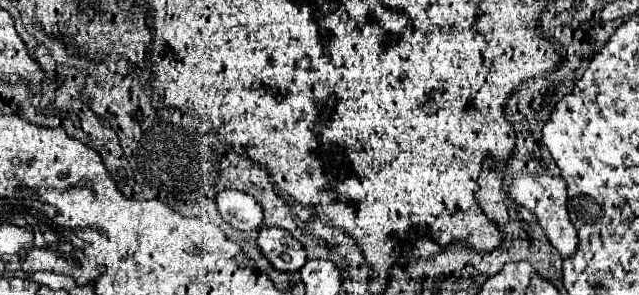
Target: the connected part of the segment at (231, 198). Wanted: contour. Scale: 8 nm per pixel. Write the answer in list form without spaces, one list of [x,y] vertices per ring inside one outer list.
[[[224,190],[216,198],[218,212],[236,230],[258,230],[264,222],[264,210],[258,200],[246,192]]]

